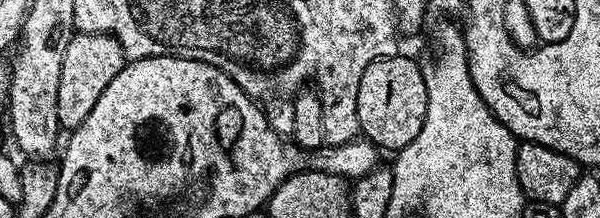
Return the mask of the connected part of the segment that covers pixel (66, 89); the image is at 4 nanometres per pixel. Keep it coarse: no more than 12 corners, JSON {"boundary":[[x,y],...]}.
{"boundary":[[73,32],[58,79],[71,131],[125,64],[109,33]]}

